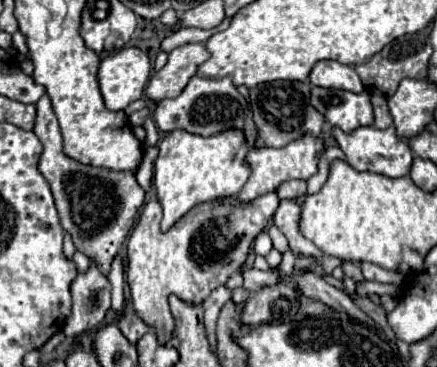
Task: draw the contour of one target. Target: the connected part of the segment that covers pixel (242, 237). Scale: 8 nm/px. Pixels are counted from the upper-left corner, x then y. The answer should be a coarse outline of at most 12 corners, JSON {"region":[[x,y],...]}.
{"region":[[276,193],[192,207],[128,241],[138,317],[168,343],[168,295],[202,303],[244,267]]}

